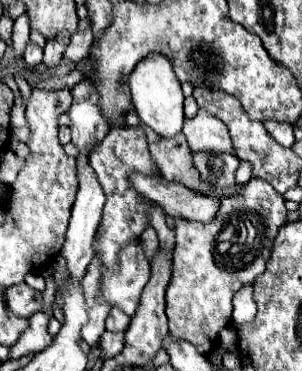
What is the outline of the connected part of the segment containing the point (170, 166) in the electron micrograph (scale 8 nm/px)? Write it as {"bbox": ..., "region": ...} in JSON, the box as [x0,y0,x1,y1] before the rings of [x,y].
{"bbox":[141,124,211,192],"region":[[[141,124],[141,128],[145,130],[151,158],[159,168],[161,176],[165,176],[165,180],[179,182],[179,184],[185,184],[187,188],[201,190],[201,192],[211,190],[209,184],[205,184],[199,172],[195,170],[191,160],[191,148],[183,134],[177,134],[175,138],[161,138],[145,124]]]}

